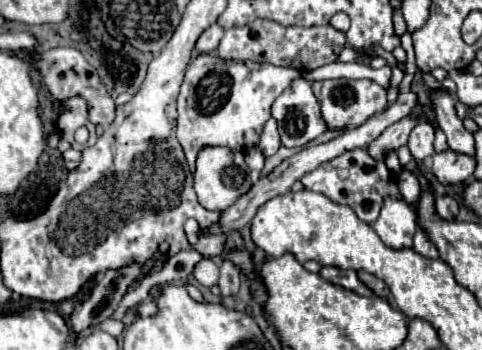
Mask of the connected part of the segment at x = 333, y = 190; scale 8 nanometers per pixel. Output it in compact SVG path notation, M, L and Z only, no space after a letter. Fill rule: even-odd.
M363 148L345 152L345 154L325 162L325 164L321 164L317 170L305 174L301 178L301 182L307 190L321 192L327 198L331 198L335 204L347 204L367 224L377 220L377 214L381 210L381 202L385 196L401 198L401 194L397 190L397 182L395 182L393 174L389 174L387 166L383 162L369 158L369 154L365 154Z

